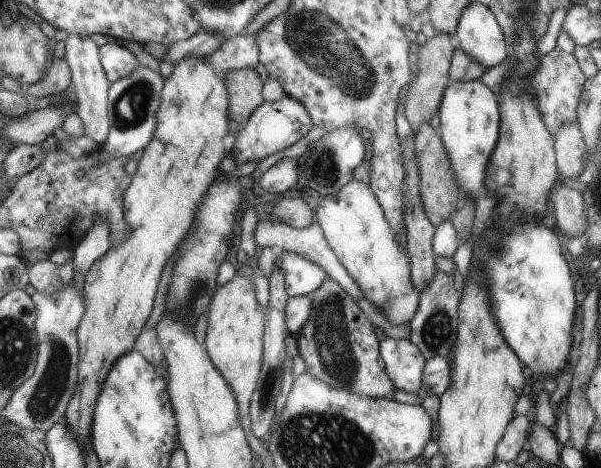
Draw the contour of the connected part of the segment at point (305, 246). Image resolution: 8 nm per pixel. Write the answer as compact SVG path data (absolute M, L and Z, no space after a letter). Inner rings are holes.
M266 215L262 221L257 224L254 230L254 239L262 248L265 247L279 247L284 251L294 252L303 255L306 259L310 261L315 261L319 263L319 266L324 267L324 269L331 275L332 280L336 280L338 283L345 287L345 290L358 301L364 292L360 287L360 284L350 275L350 272L342 265L341 259L338 259L336 252L332 249L328 238L325 236L322 226L318 222L314 222L310 227L307 228L295 228L289 226L286 222L272 221L271 217Z

